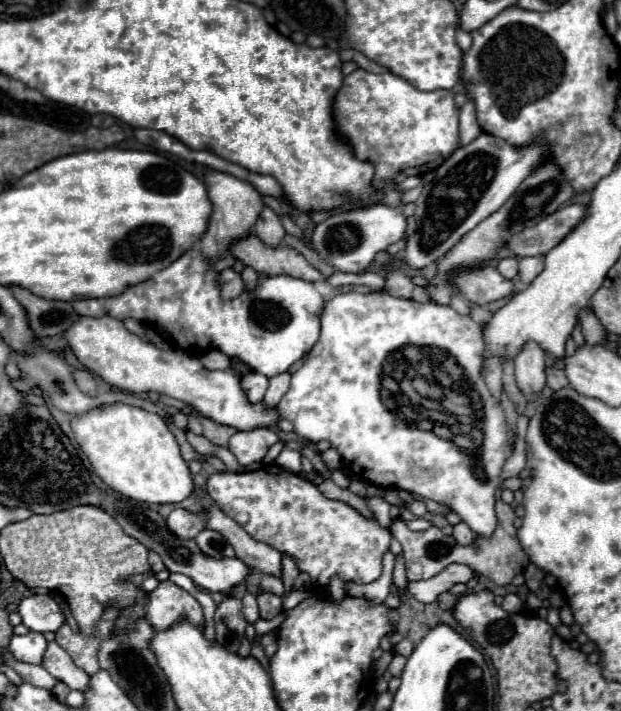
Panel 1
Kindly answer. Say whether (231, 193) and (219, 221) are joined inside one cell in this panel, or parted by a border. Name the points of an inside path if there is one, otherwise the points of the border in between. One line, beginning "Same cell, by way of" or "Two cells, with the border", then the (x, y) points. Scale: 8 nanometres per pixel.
Same cell, by way of (221, 201)

